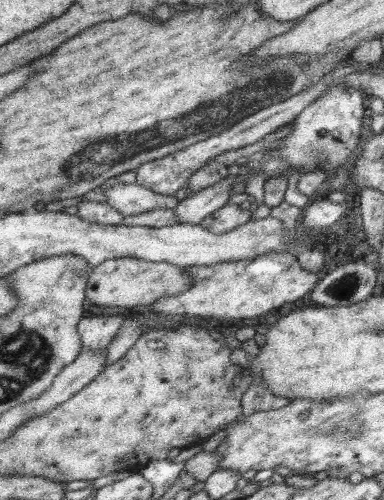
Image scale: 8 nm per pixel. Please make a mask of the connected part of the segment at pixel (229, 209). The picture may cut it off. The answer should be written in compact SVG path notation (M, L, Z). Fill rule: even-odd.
M227 203L203 218L201 224L214 234L222 234L234 230L249 221L252 213L252 205L243 207L234 203Z

